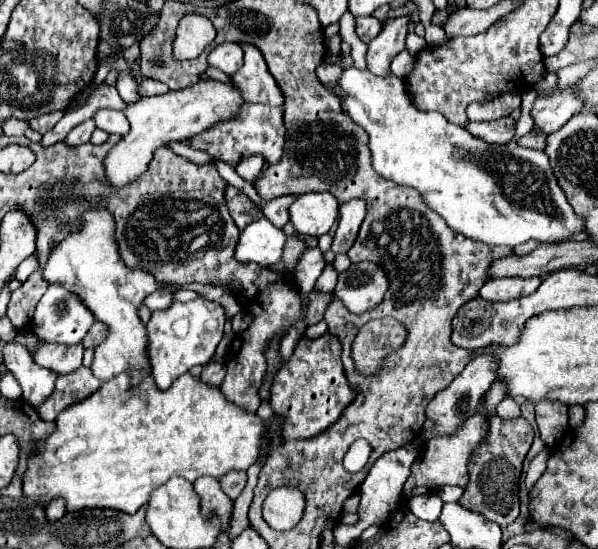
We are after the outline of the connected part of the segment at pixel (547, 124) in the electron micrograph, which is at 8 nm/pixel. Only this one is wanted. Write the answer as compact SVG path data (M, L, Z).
M568 89L552 97L538 97L530 111L534 119L534 129L538 129L538 133L544 137L558 131L576 113L578 99L574 99L574 95L570 95Z

